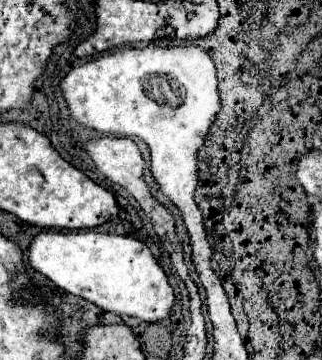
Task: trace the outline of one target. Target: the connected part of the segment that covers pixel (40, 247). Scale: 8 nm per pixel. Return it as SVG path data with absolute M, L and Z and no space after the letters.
M45 229L33 237L27 261L33 271L53 281L55 287L79 295L105 311L133 315L143 321L161 321L171 315L175 301L173 289L149 247L133 237Z

